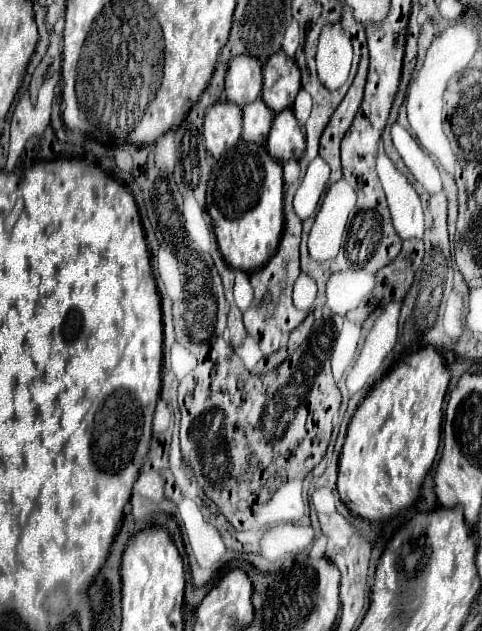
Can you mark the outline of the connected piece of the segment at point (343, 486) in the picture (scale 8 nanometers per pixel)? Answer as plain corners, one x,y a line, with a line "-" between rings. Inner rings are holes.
423,345
415,355
407,355
399,369
391,369
381,381
373,385
367,397
359,403
343,443
339,457
339,481
337,489
347,507
363,519
369,521
387,521
397,515
401,509
413,505
419,495
421,481
431,469
439,441
441,441
441,417
443,417
443,399
449,387
449,367
445,365
439,349

